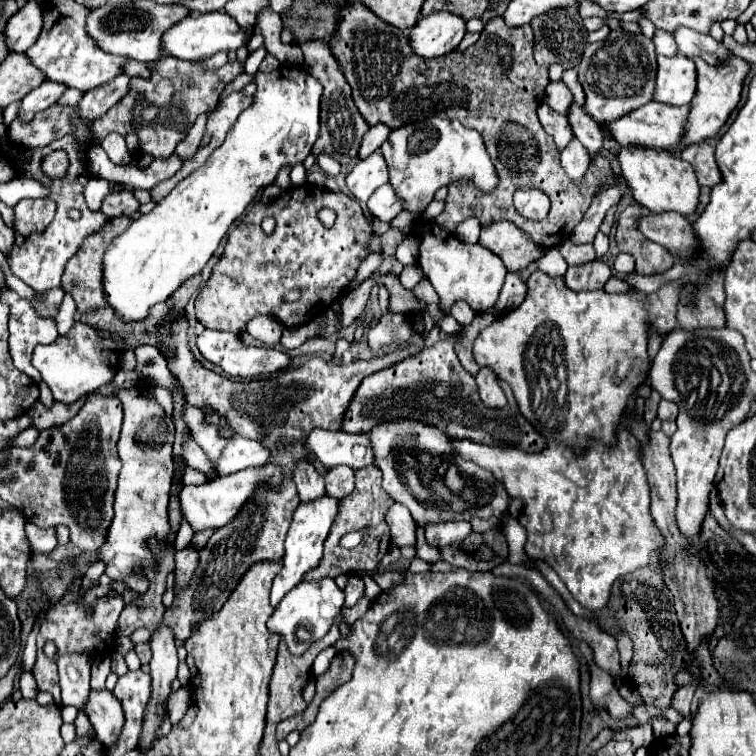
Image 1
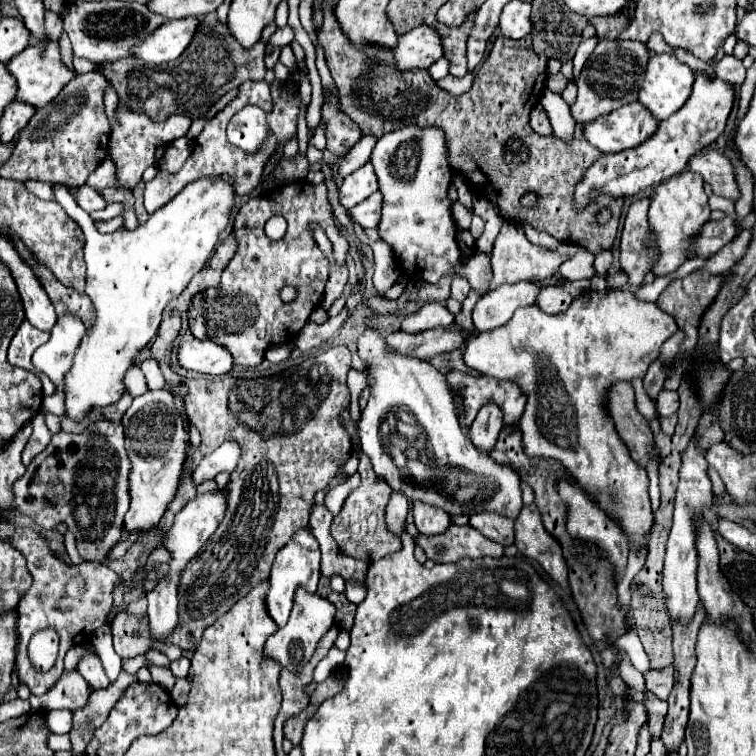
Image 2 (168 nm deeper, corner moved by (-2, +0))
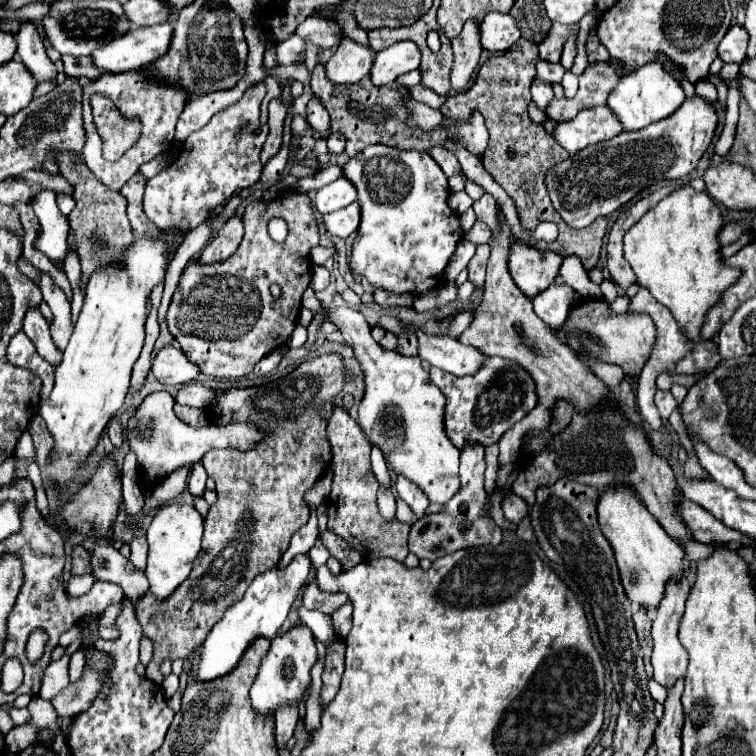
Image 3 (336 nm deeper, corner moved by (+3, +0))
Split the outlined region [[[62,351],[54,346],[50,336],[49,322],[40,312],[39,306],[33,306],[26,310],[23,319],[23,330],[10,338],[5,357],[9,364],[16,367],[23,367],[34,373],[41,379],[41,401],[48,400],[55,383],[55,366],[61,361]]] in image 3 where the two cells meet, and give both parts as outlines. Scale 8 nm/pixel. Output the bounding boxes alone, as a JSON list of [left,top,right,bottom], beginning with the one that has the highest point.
[[23,306,62,366],[5,330,55,401]]

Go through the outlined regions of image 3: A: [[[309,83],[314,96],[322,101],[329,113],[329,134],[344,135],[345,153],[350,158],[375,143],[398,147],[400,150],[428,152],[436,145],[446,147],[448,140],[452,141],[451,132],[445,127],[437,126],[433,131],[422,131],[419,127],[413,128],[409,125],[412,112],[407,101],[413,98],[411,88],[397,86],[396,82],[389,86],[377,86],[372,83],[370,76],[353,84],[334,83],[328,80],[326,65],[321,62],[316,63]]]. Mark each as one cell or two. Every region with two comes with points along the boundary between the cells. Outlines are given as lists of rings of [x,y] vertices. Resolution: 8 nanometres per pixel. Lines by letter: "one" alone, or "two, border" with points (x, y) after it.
A: one

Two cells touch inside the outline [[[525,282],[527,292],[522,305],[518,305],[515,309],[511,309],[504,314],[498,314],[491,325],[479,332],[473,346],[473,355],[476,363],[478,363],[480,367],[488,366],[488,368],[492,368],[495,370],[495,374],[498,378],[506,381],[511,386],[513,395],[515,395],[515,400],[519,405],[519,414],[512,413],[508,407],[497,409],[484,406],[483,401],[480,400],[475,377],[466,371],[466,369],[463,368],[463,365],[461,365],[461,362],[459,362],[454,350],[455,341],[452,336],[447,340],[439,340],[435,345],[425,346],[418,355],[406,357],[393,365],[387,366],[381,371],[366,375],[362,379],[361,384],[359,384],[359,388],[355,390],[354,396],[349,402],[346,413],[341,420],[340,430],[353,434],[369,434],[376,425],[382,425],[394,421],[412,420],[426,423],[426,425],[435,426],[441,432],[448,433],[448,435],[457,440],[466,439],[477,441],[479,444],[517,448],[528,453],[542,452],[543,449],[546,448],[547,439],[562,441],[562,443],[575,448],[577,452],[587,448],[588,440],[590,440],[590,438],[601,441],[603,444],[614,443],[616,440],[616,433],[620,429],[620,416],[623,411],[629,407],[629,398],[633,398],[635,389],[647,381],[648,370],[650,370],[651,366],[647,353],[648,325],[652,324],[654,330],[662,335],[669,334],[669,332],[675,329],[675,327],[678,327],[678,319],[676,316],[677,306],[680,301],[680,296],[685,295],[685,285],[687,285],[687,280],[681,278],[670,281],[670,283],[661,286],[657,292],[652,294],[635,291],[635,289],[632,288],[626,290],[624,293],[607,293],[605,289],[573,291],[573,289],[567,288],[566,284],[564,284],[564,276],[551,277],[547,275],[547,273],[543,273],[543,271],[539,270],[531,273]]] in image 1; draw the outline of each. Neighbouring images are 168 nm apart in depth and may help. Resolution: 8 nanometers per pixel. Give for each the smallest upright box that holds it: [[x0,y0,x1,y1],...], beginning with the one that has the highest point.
[[473,270,687,452],[340,336,547,453]]

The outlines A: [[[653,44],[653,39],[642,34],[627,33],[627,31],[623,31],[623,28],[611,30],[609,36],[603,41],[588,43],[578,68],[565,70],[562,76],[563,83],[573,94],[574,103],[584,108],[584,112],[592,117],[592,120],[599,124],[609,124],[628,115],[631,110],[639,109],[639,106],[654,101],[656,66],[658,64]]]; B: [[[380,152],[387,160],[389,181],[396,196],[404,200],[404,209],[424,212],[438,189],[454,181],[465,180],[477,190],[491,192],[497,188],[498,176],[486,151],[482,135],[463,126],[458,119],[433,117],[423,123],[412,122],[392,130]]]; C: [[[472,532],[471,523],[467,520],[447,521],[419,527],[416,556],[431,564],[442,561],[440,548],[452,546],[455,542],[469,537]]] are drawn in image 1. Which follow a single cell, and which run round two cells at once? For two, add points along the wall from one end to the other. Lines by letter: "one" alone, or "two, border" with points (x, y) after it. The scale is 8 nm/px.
A: two, border (578, 68), (577, 77), (583, 91), (584, 107)
B: one
C: two, border (423, 527), (423, 535), (431, 543), (440, 547)

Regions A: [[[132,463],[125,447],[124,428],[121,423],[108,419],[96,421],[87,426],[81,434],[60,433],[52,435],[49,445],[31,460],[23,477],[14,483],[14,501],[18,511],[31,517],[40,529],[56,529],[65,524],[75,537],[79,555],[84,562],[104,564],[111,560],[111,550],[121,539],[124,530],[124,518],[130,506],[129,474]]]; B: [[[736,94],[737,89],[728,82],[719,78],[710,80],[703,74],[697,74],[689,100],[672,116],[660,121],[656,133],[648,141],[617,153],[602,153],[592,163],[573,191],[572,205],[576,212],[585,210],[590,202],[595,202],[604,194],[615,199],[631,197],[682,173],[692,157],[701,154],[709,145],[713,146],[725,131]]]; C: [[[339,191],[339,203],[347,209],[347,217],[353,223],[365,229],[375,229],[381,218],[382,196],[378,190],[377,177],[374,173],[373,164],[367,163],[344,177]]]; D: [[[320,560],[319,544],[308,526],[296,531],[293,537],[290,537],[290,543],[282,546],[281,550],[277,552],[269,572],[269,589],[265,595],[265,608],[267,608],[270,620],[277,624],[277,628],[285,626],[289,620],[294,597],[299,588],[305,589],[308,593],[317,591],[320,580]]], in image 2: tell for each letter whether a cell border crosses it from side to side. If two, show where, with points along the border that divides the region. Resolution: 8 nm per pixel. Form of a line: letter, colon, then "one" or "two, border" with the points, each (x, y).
A: one
B: one
C: two, border (377, 190), (362, 200), (347, 210)
D: one

